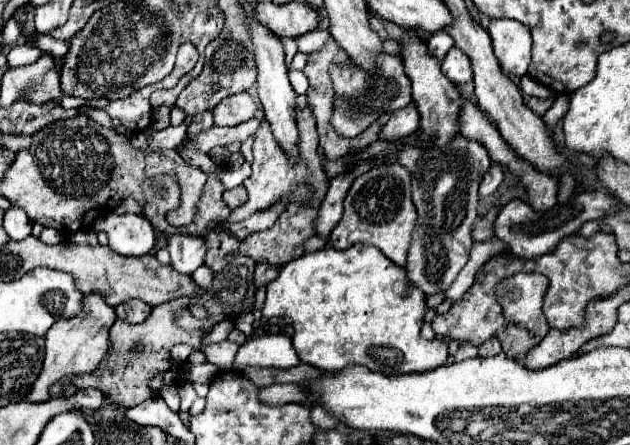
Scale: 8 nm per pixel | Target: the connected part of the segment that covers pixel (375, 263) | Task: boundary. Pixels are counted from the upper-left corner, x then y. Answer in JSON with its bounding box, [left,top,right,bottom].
[262,244,448,376]

